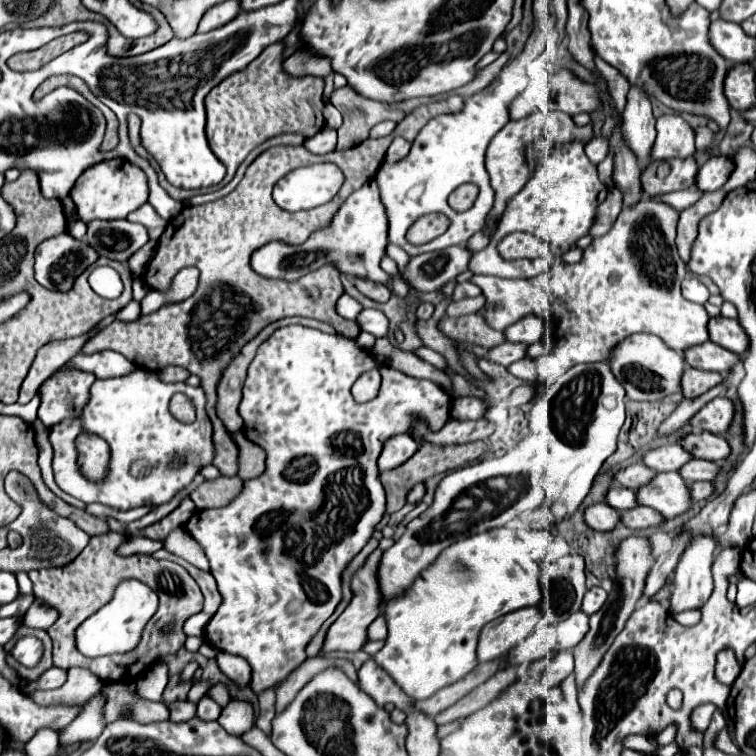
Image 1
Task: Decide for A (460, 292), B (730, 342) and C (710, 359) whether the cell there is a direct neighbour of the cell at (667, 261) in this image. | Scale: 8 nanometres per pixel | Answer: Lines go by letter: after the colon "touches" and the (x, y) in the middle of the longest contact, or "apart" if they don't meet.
A: touches (476, 286)
B: touches (706, 329)
C: touches (694, 345)

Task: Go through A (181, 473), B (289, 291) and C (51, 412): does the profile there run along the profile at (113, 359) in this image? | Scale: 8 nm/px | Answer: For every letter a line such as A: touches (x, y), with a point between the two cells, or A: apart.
A: touches (116, 377)
B: touches (112, 350)
C: touches (84, 371)

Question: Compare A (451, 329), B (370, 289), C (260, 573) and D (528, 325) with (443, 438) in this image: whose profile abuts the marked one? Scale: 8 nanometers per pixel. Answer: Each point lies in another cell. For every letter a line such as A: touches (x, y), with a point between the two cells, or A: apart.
A: apart
B: apart
C: touches (430, 427)
D: apart

